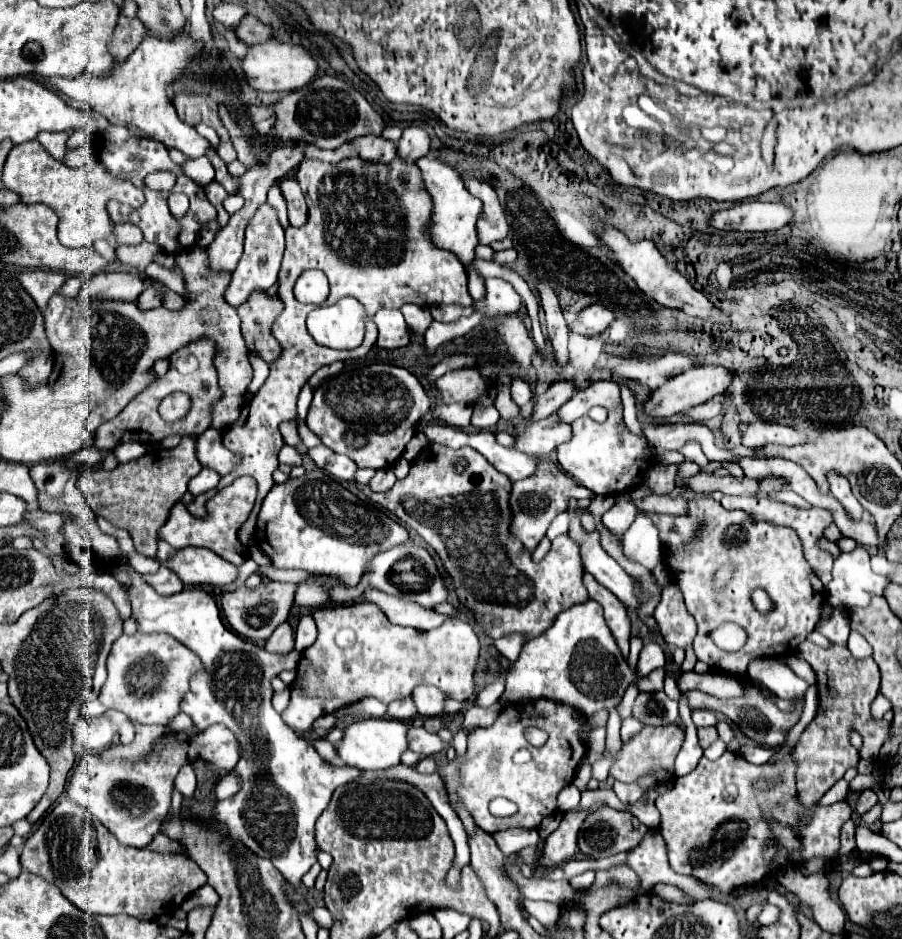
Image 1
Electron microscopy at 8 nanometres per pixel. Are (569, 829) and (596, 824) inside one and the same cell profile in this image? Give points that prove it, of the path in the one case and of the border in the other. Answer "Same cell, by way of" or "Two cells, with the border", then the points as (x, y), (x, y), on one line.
Two cells, with the border (579, 855), (578, 836), (582, 824), (585, 822), (586, 818), (589, 818), (589, 815), (596, 814), (598, 810), (601, 810), (603, 807), (607, 806)

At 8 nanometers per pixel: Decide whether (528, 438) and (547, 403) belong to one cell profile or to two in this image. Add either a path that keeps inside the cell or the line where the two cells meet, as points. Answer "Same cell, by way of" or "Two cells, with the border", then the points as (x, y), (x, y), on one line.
Two cells, with the border (531, 422), (544, 419), (545, 417), (548, 417), (549, 415), (556, 413)

